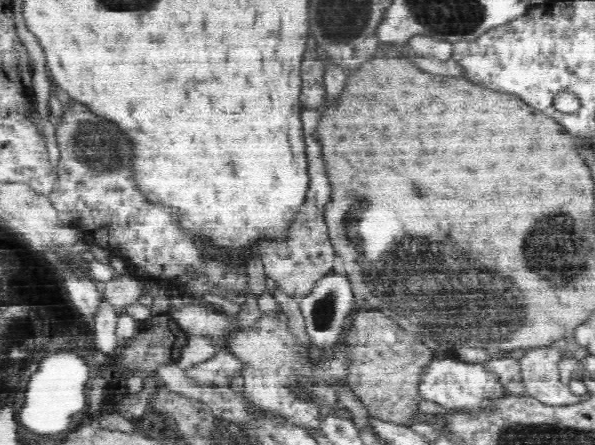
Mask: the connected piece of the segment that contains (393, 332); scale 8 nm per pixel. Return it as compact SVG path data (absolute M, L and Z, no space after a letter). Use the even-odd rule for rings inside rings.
M355 299L346 314L340 340L345 382L367 407L368 416L410 429L424 399L420 393L421 383L438 357L435 350L427 348L417 336L395 326L385 314L365 309Z

